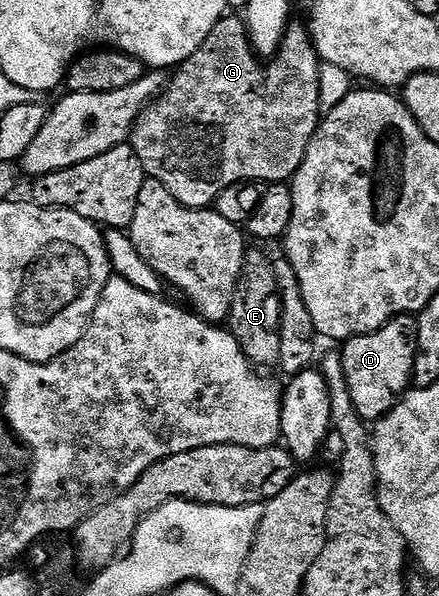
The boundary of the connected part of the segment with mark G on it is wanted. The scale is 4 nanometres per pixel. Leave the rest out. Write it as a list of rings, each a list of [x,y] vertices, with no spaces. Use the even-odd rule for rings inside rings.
[[[222,18],[216,29],[208,33],[204,45],[178,64],[166,90],[140,113],[128,140],[147,176],[160,181],[185,207],[213,208],[224,189],[249,179],[266,185],[293,180],[318,127],[304,104],[293,107],[286,103],[294,95],[294,74],[298,67],[314,69],[320,63],[309,30],[297,21],[291,22],[277,55],[265,63],[250,46],[245,22],[230,18]]]

